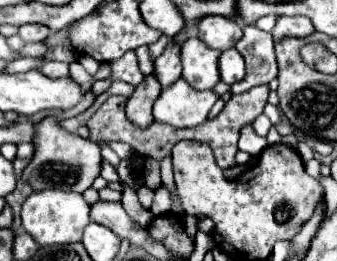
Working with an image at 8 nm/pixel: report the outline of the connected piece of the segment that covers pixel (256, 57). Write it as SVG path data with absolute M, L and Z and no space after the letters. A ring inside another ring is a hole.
M245 26L243 38L235 44L235 48L245 58L247 74L231 86L231 94L247 92L249 88L267 84L277 76L273 38L269 32L263 32L257 26Z

